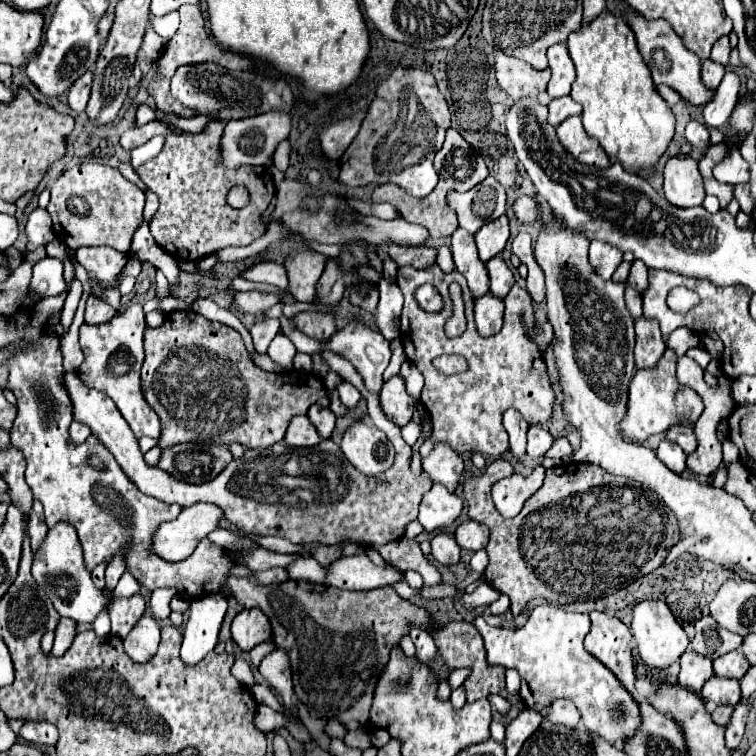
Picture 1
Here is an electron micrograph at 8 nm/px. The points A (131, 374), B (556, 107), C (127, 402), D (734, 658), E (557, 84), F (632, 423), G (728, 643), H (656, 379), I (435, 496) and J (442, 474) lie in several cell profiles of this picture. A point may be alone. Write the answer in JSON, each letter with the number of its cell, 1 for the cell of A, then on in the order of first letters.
{"A":1,"B":2,"C":1,"D":3,"E":4,"F":5,"G":6,"H":5,"I":7,"J":8}

